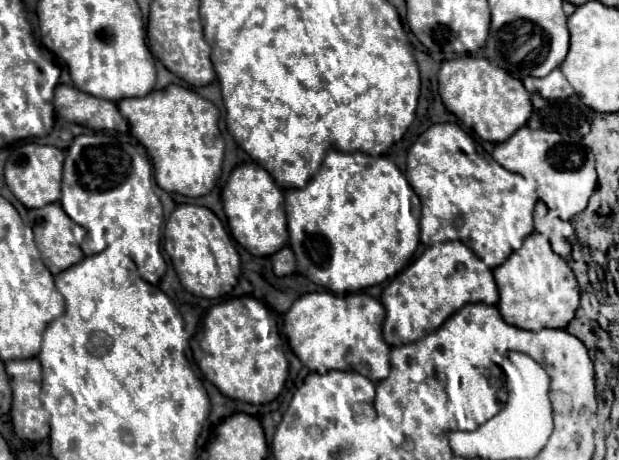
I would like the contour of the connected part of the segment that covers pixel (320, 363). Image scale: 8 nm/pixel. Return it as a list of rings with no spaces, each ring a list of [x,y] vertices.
[[[330,291],[322,293],[306,293],[302,295],[284,315],[284,335],[288,337],[290,349],[294,355],[316,373],[328,373],[332,369],[340,371],[358,371],[360,375],[368,377],[370,381],[382,381],[390,373],[390,347],[384,343],[382,337],[382,323],[384,323],[384,307],[380,301],[366,293],[354,293],[354,295],[334,295]]]

